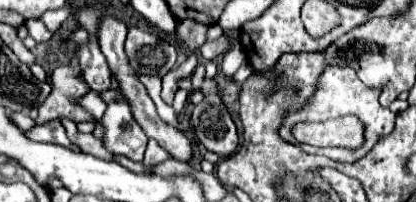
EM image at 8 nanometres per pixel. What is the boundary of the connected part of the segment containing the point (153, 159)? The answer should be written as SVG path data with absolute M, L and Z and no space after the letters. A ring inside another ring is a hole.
M153 139L149 141L147 145L147 151L145 151L145 159L143 159L143 165L145 165L145 173L151 173L151 169L163 161L171 159L171 155L167 155L167 151L163 147L159 147Z

